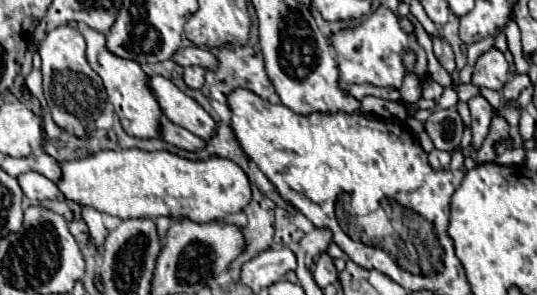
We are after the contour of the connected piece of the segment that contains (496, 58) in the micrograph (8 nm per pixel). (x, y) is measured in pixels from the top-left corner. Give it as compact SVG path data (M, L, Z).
M491 47L475 63L473 85L499 91L509 81L509 77L511 77L509 75L509 63L507 63L505 55L497 47Z

